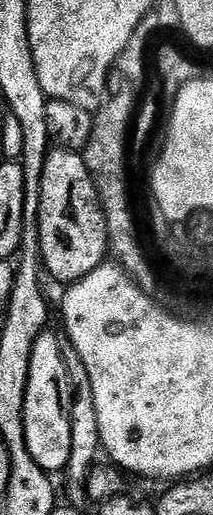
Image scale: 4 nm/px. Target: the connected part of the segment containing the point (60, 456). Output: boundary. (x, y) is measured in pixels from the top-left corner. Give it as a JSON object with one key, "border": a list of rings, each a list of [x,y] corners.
{"border":[[[43,333],[34,343],[28,365],[27,392],[24,395],[23,427],[32,461],[49,473],[65,472],[72,457],[72,421],[70,420],[68,362],[62,356],[58,339]]]}

